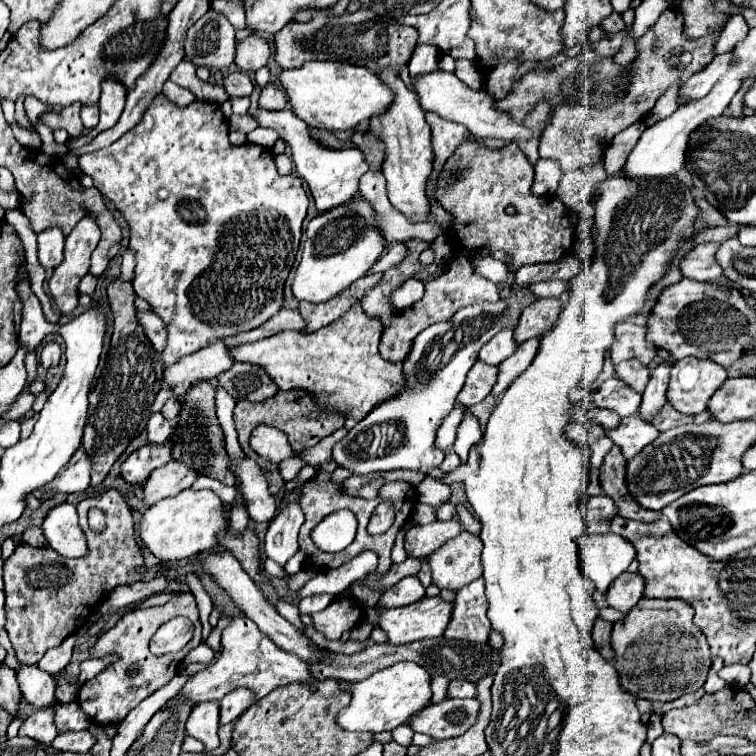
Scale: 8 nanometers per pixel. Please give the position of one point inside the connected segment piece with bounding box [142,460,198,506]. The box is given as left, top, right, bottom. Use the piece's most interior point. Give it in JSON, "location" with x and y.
{"location":[168,480]}

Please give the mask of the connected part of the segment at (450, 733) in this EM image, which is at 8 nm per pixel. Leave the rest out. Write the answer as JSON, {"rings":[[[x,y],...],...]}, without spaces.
{"rings":[[[450,698],[438,704],[428,704],[410,720],[414,732],[422,732],[434,740],[454,738],[464,734],[476,720],[480,710],[474,698]]]}

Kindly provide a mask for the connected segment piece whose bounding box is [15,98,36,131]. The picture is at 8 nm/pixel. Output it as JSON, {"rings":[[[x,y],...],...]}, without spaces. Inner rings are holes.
{"rings":[[[18,98],[15,102],[15,119],[17,123],[24,129],[36,131],[35,127],[29,122],[24,109],[24,98]]]}

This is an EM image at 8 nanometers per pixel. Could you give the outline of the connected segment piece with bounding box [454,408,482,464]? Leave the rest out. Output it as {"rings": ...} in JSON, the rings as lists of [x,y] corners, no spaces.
{"rings":[[[468,412],[464,414],[464,420],[458,426],[458,434],[456,434],[456,442],[454,442],[454,452],[460,456],[461,464],[465,464],[468,460],[468,452],[472,448],[472,444],[476,444],[482,438],[480,426],[474,422],[474,416]]]}

